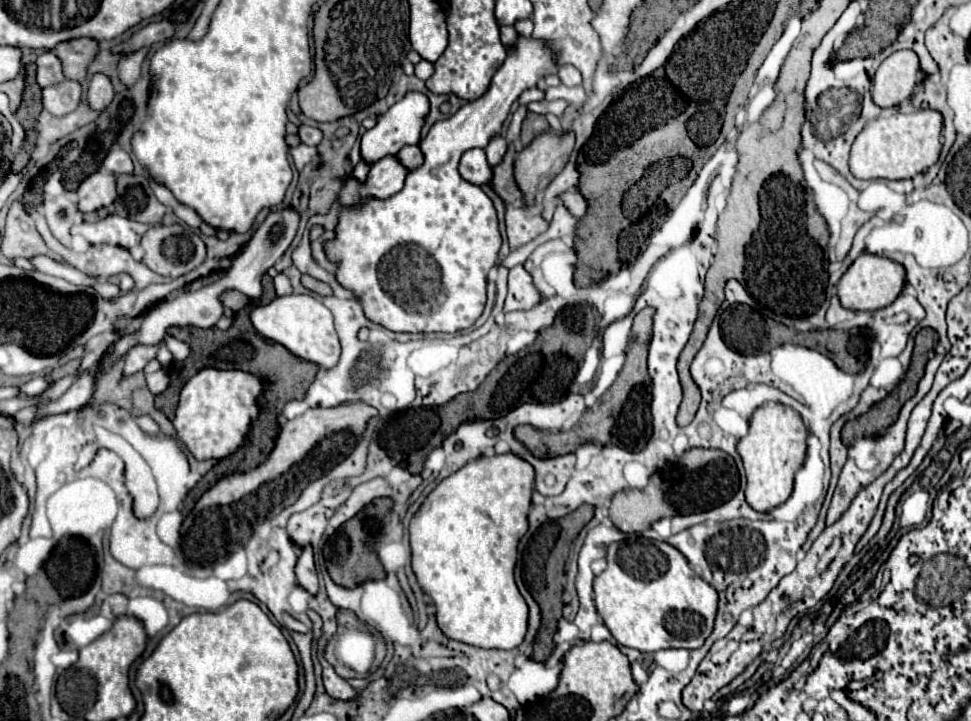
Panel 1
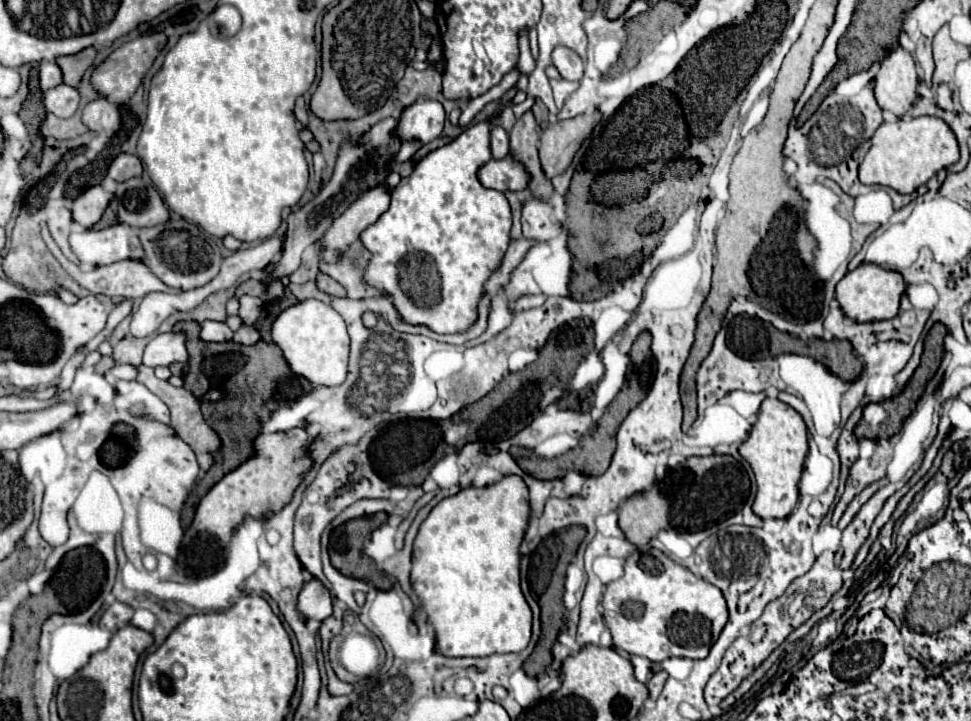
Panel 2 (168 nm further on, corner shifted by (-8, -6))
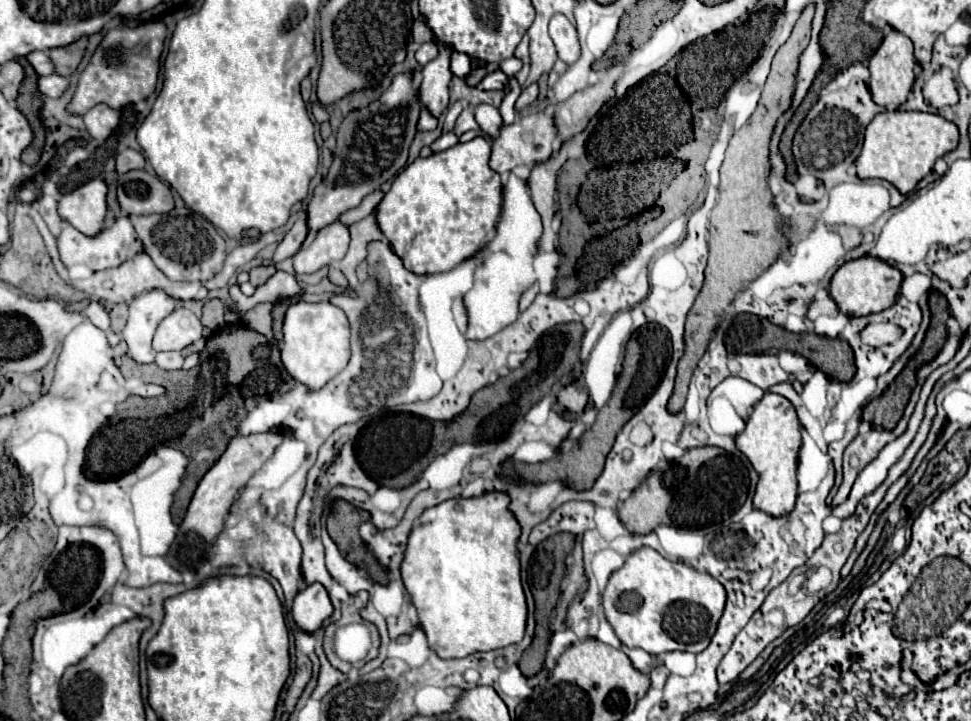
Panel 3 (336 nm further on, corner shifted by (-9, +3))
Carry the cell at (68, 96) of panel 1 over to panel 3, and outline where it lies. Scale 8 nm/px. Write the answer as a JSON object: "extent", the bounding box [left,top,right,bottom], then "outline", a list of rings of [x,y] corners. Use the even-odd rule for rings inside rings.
{"extent":[39,74,69,98],"outline":[[[59,74],[39,78],[39,90],[43,96],[49,96],[49,98],[59,98],[67,90],[67,86],[69,86],[69,80]]]}

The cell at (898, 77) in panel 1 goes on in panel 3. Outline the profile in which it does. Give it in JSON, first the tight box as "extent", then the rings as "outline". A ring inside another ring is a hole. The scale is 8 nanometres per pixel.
{"extent":[869,30,915,106],"outline":[[[893,30],[885,36],[885,40],[881,42],[881,46],[877,48],[877,52],[873,54],[873,58],[869,60],[869,72],[871,72],[871,80],[869,80],[869,90],[871,96],[877,104],[881,106],[903,106],[907,102],[907,96],[913,88],[915,82],[915,58],[913,58],[913,44],[907,36],[903,36],[901,32]]]}

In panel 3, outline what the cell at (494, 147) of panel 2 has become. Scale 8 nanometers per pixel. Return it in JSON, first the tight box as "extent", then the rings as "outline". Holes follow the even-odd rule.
{"extent":[475,104,503,138],"outline":[[[479,104],[477,110],[475,110],[475,120],[477,124],[481,126],[481,130],[491,136],[491,138],[497,138],[499,132],[501,132],[501,126],[503,126],[503,120],[501,120],[501,114],[495,106],[489,106],[489,104]]]}

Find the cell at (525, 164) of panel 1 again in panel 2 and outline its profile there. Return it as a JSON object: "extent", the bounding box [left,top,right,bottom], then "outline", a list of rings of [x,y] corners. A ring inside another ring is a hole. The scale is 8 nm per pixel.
{"extent":[540,111,602,177],"outline":[[[600,111],[576,115],[572,119],[548,125],[540,135],[540,163],[546,177],[566,171],[582,141],[592,133],[594,125],[602,119]]]}

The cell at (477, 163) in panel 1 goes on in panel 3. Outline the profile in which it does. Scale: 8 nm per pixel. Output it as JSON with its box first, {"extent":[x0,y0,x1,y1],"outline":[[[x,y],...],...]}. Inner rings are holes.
{"extent":[489,110,557,174],"outline":[[[541,110],[531,114],[531,116],[519,116],[517,122],[513,122],[511,126],[503,126],[499,138],[493,140],[489,166],[497,174],[505,174],[505,172],[511,172],[515,166],[521,166],[521,164],[533,166],[533,164],[545,162],[553,152],[555,138],[557,138],[557,132],[555,132],[551,116],[545,116]]]}

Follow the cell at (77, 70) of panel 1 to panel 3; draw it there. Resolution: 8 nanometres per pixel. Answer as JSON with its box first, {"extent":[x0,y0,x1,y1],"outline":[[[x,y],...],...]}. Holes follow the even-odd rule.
{"extent":[49,36,87,76],"outline":[[[85,36],[79,38],[75,44],[69,44],[69,46],[63,46],[63,48],[53,48],[49,56],[55,64],[55,72],[61,74],[61,76],[71,76],[77,70],[85,48],[87,48]]]}

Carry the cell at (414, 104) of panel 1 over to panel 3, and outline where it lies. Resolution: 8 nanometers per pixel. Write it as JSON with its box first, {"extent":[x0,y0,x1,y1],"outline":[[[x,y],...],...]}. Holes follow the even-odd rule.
{"extent":[419,42,453,118],"outline":[[[437,42],[437,50],[439,50],[437,58],[433,58],[431,62],[427,62],[423,66],[423,70],[421,70],[423,80],[419,86],[419,102],[435,118],[439,118],[449,104],[449,92],[447,92],[447,86],[451,82],[449,60],[453,54],[453,50],[443,42]]]}

